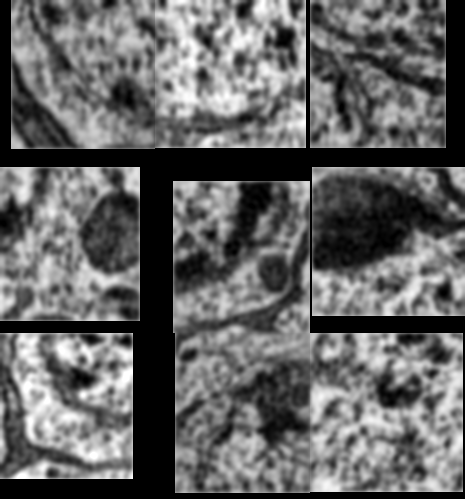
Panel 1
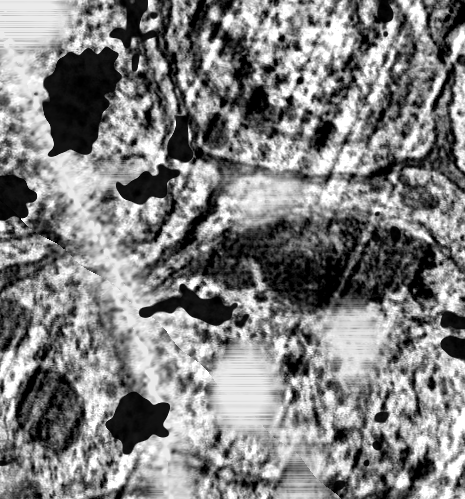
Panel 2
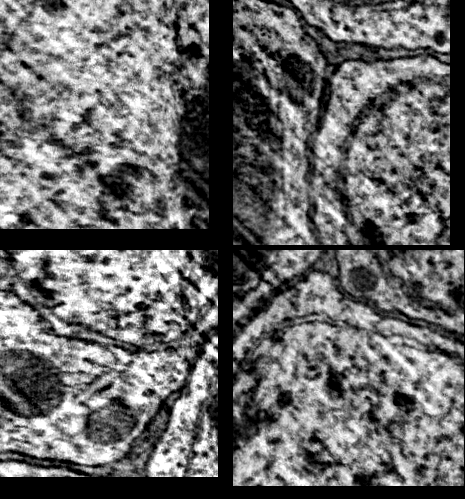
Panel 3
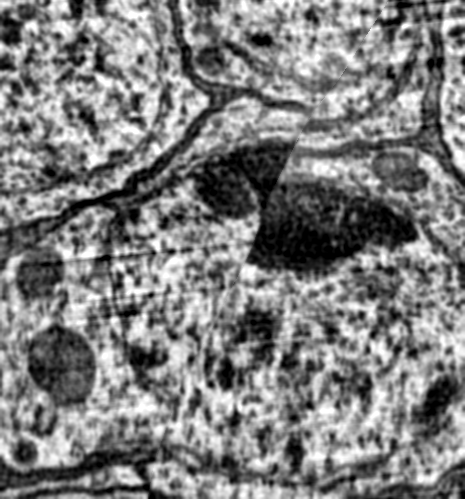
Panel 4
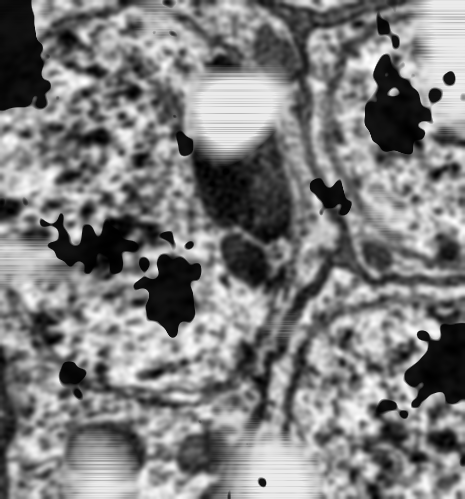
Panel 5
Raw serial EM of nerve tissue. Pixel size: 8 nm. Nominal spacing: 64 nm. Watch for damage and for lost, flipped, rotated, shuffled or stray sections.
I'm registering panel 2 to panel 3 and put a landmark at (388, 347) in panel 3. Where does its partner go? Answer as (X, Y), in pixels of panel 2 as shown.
(146, 110)

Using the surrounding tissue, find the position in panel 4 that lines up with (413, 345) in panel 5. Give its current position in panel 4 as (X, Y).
(114, 46)

